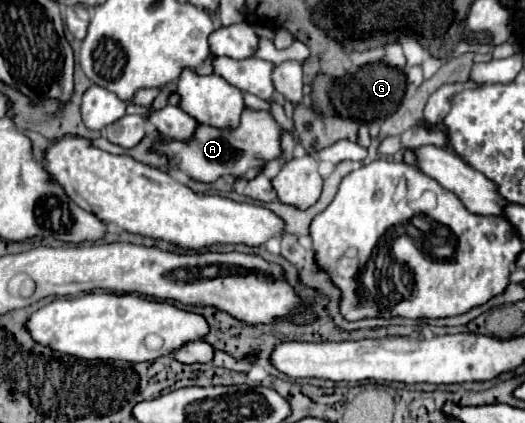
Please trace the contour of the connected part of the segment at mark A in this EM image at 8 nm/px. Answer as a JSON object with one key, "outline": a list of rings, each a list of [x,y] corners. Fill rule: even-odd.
{"outline":[[[245,108],[237,128],[215,128],[209,124],[199,124],[189,140],[171,140],[161,136],[153,142],[151,152],[157,152],[167,158],[171,170],[179,170],[197,182],[215,182],[223,176],[241,178],[255,170],[261,170],[267,162],[283,154],[281,148],[283,130],[269,110],[251,110]]]}

